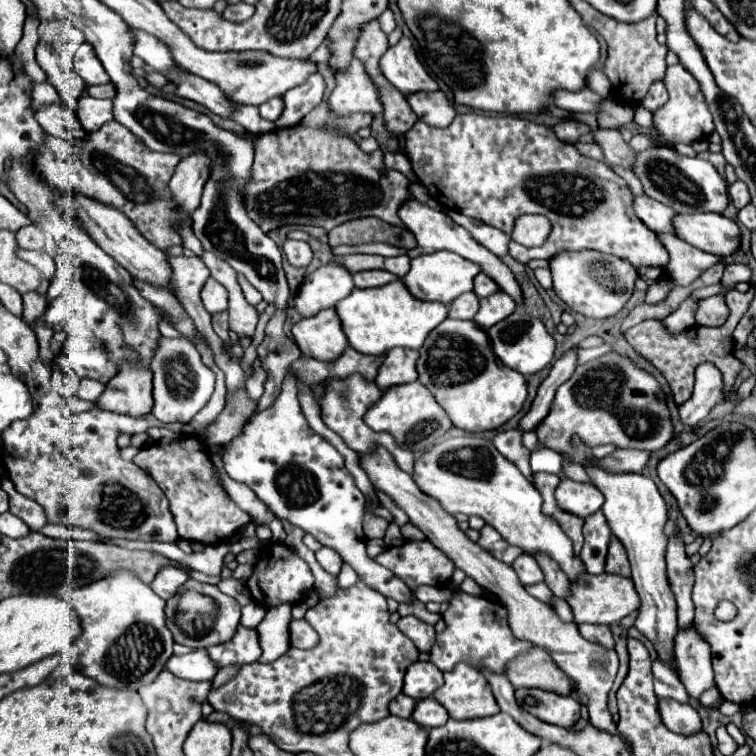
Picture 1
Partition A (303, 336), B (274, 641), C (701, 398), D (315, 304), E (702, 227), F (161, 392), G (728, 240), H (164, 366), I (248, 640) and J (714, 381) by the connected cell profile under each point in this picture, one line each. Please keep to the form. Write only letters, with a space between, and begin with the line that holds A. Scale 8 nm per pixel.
A
B
C J
D
E G
F H
I

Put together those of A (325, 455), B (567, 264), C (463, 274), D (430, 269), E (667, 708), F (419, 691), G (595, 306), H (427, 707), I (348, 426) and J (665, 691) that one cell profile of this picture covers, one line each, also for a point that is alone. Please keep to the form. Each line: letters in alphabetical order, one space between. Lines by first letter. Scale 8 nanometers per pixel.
A
B G
C D
E
F
H
I
J

